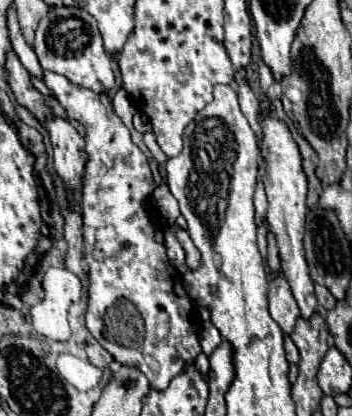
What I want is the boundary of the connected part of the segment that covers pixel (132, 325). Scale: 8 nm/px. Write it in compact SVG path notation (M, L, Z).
M44 71L44 83L54 91L68 117L86 127L90 157L82 193L84 259L90 267L86 325L118 363L138 367L148 377L150 387L162 391L186 363L202 353L202 347L192 323L194 303L184 289L182 275L170 265L166 247L154 239L160 225L154 223L148 201L156 189L152 169L114 113L108 93L78 87L64 75L50 71Z

